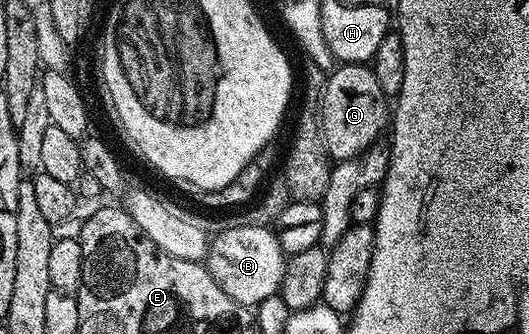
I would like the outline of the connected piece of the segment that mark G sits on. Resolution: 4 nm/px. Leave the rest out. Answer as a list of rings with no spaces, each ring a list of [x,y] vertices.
[[[341,64],[324,79],[321,92],[321,131],[334,163],[356,159],[391,118],[387,95],[379,88],[372,69],[365,64]]]

